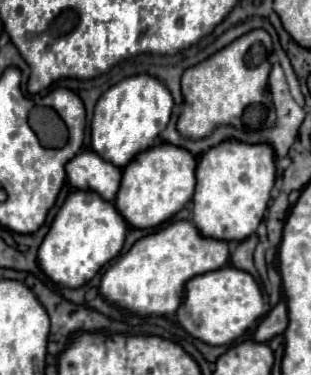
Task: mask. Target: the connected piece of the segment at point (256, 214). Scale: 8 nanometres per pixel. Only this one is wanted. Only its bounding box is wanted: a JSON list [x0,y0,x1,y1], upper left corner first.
[193,141,275,241]

